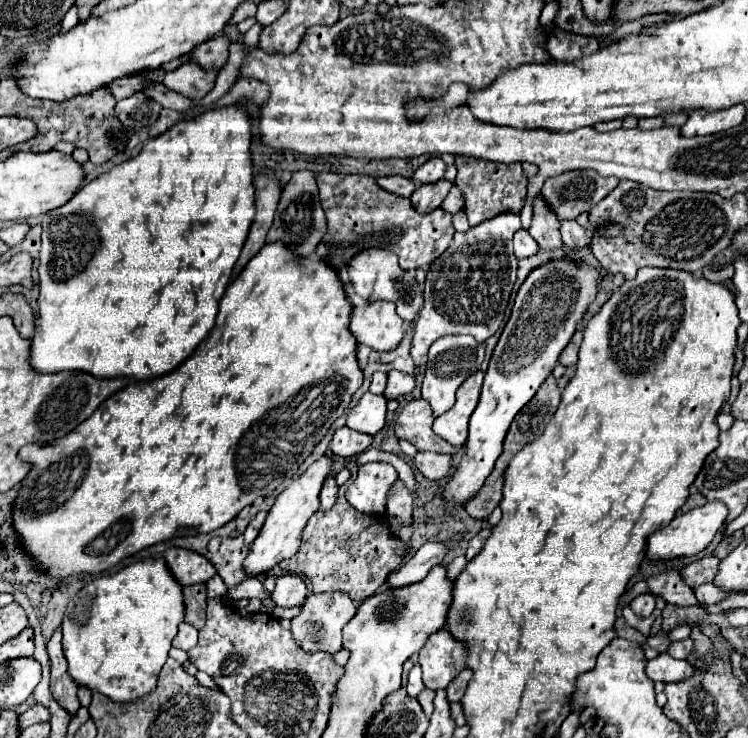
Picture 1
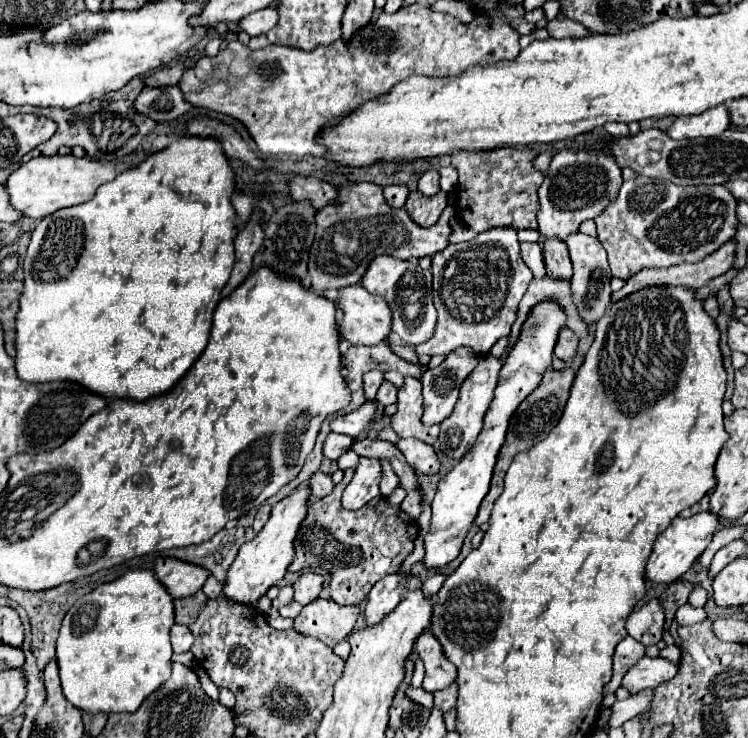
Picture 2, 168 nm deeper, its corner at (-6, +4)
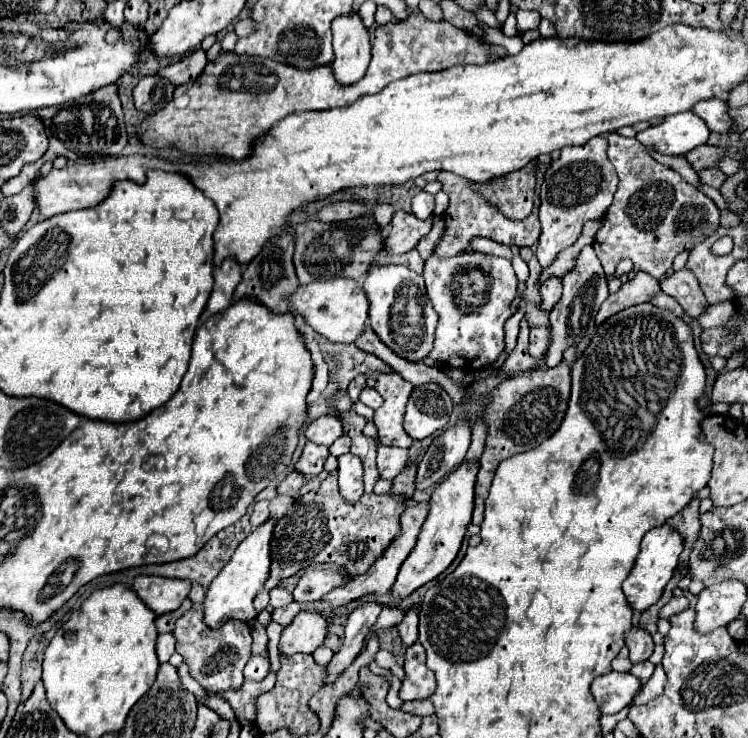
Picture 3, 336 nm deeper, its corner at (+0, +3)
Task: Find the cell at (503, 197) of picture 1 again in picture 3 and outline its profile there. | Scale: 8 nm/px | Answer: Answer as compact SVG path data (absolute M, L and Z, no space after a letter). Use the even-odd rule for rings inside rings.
M537 161L537 184L535 187L534 206L532 213L522 219L522 221L510 221L504 213L500 213L496 209L496 205L492 205L489 202L484 201L484 197L474 191L470 187L470 181L464 179L464 177L456 177L454 173L448 173L448 171L438 171L436 179L442 183L442 191L448 193L450 197L450 205L444 213L444 221L446 221L446 231L444 231L444 237L440 239L438 247L436 247L436 255L440 257L452 257L452 255L458 255L460 251L466 251L468 249L468 241L472 237L488 237L492 241L498 241L502 245L520 245L520 247L530 247L538 235L540 235L540 223L538 223L538 211L540 206L540 186L544 181L544 173L548 169L549 164L542 164ZM470 197L470 199L468 199ZM538 201L538 203L536 203ZM444 253L444 255L442 255Z

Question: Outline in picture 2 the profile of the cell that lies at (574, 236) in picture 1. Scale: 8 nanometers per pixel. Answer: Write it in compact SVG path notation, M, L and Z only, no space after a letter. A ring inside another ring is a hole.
M576 232L576 234L568 236L566 246L568 246L568 252L570 252L572 266L574 266L574 276L572 276L572 284L570 284L572 298L574 298L574 304L576 304L576 310L580 314L582 322L592 326L594 322L598 322L604 316L606 308L610 306L610 292L612 292L610 290L610 278L612 276L610 276L606 252L596 238L586 236L582 232Z

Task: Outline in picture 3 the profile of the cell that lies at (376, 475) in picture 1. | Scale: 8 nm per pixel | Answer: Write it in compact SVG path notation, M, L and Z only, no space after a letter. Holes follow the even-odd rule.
M352 453L342 455L338 457L338 473L340 473L340 495L344 497L344 501L354 505L356 501L360 501L364 493L362 461Z

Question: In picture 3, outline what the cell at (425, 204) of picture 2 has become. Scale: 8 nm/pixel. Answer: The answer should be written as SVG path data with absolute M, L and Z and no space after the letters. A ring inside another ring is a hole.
M396 211L392 217L392 229L390 235L386 237L386 247L396 253L402 255L410 249L416 247L416 243L432 229L432 217L428 219L418 219L414 213L410 211Z

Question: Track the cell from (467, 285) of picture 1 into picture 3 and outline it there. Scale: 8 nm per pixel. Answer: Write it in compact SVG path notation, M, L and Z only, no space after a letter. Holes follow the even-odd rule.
M476 253L478 259L430 257L424 267L426 293L438 313L438 327L430 357L448 367L478 371L494 363L504 351L504 321L512 315L510 303L516 295L518 277L510 259Z

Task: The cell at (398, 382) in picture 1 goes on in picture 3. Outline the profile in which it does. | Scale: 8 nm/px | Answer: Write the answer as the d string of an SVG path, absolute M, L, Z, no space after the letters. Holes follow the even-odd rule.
M366 387L366 389L362 391L362 395L360 395L360 401L362 401L364 405L372 407L372 409L378 409L378 407L384 403L382 395L380 395L376 389L370 389L370 387Z

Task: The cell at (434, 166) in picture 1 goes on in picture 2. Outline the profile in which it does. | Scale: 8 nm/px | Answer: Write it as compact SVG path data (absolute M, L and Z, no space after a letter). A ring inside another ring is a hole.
M428 170L420 182L418 182L418 190L424 194L424 196L434 196L438 190L440 190L440 184L438 184L440 176L438 176L438 170Z

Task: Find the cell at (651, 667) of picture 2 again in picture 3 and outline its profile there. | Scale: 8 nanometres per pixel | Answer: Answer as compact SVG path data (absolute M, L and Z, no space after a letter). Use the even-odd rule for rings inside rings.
M610 671L606 675L596 677L592 683L592 695L600 713L618 713L628 707L636 693L642 689L642 681L632 673Z

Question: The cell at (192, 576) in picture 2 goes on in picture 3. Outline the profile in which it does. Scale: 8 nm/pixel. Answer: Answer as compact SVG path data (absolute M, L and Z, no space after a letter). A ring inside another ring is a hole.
M138 575L132 583L132 589L140 595L140 599L154 613L170 613L180 607L180 603L188 597L192 581L188 579L172 579L160 575Z

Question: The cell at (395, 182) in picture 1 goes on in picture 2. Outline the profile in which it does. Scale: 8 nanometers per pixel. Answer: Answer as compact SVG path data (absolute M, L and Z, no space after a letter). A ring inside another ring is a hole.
M386 186L384 188L384 198L390 206L402 208L406 204L406 198L408 198L408 188L406 186Z

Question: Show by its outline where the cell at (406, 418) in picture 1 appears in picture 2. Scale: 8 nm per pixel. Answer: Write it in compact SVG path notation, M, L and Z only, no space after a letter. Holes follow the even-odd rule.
M404 376L404 386L398 388L398 410L392 416L392 428L400 438L416 438L426 444L434 444L438 438L438 426L426 428L422 424L422 384L418 378Z

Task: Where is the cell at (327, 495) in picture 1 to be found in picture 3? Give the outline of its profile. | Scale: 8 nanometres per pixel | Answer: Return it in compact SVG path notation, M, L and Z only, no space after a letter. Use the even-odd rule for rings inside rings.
M292 471L286 475L286 479L278 485L278 493L284 493L284 495L298 495L302 485L306 483L306 477L298 471Z

